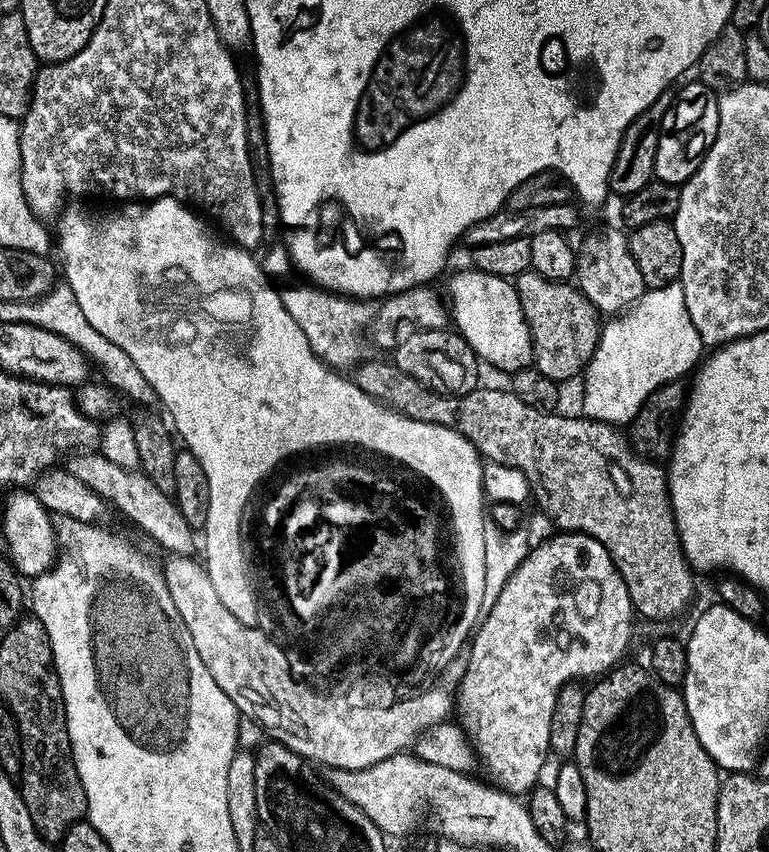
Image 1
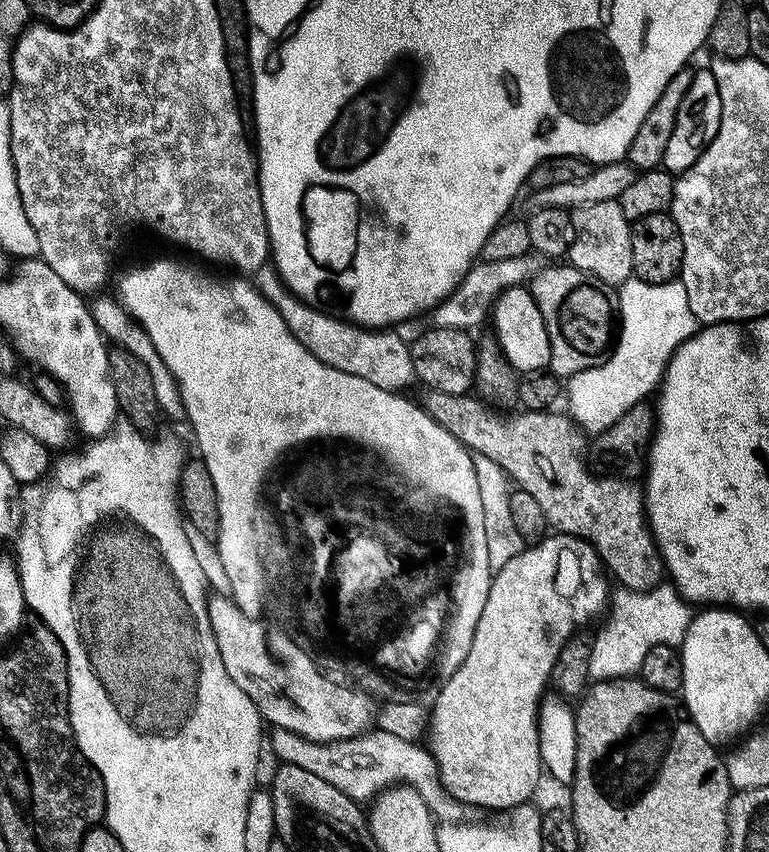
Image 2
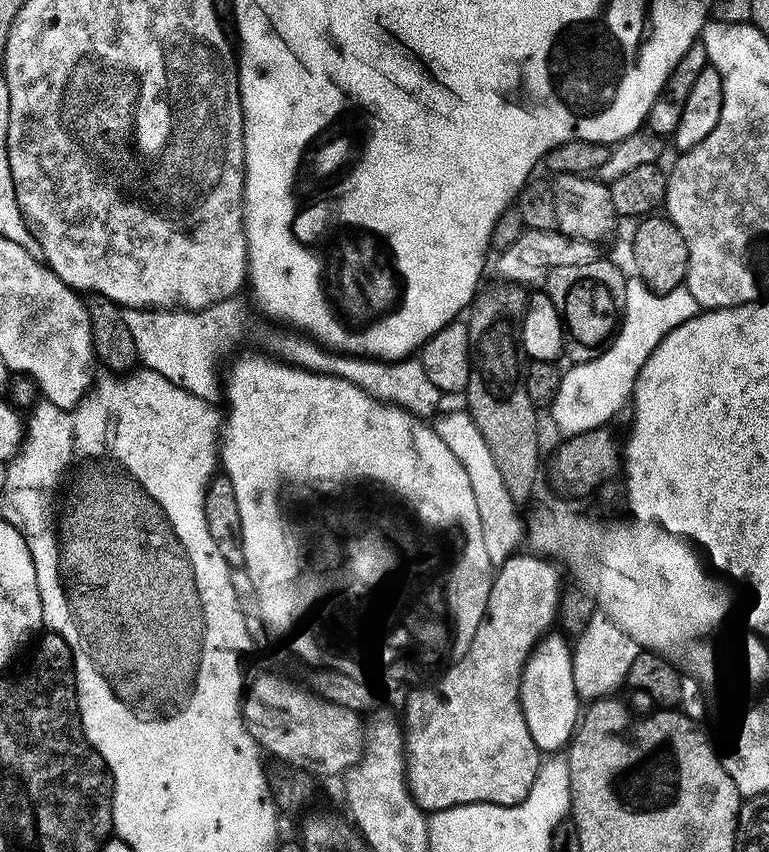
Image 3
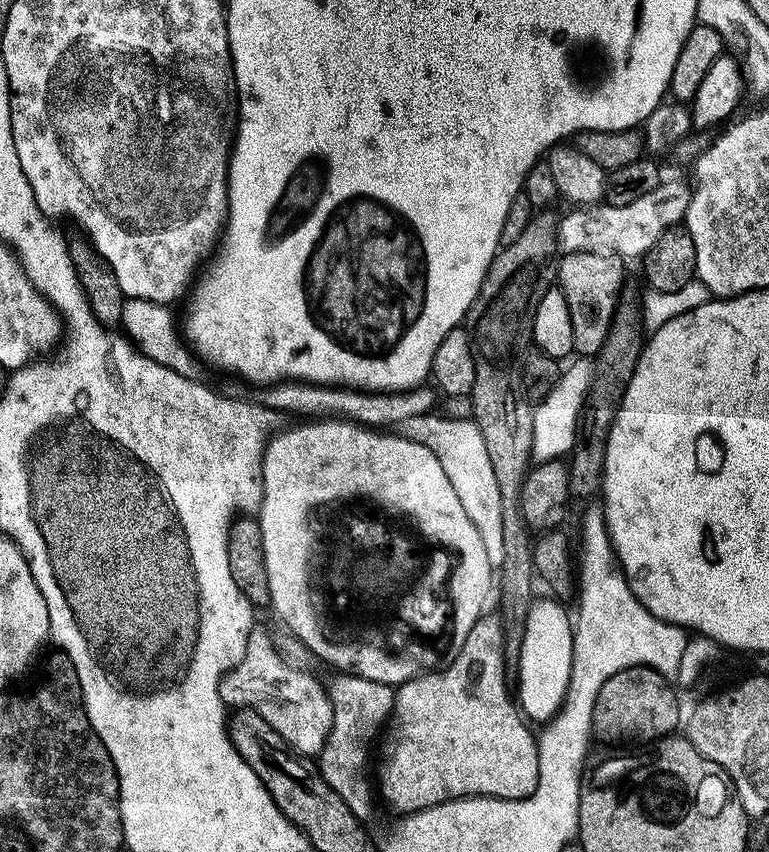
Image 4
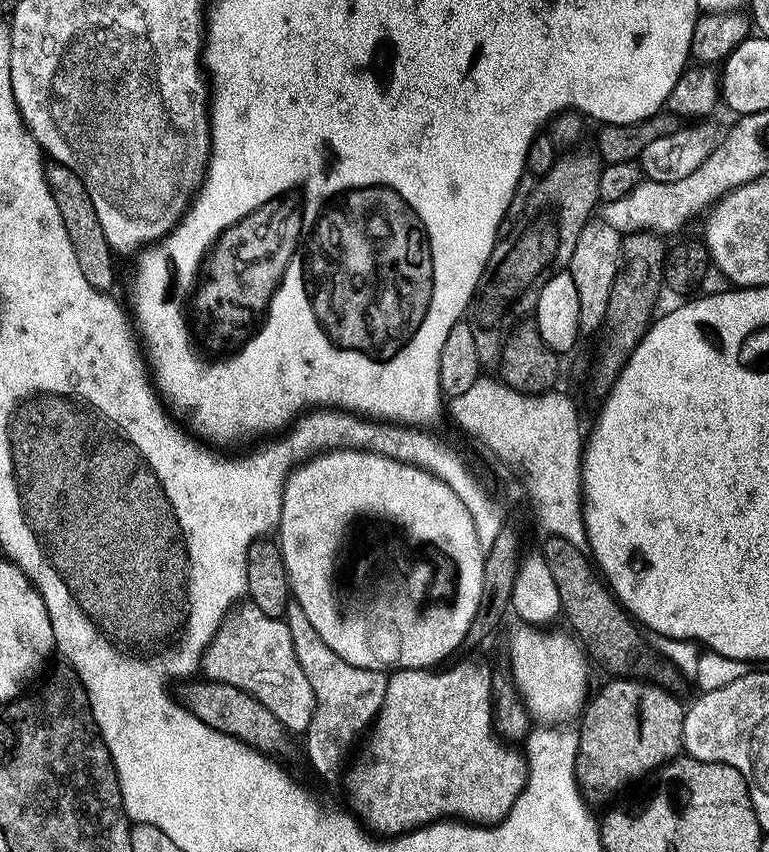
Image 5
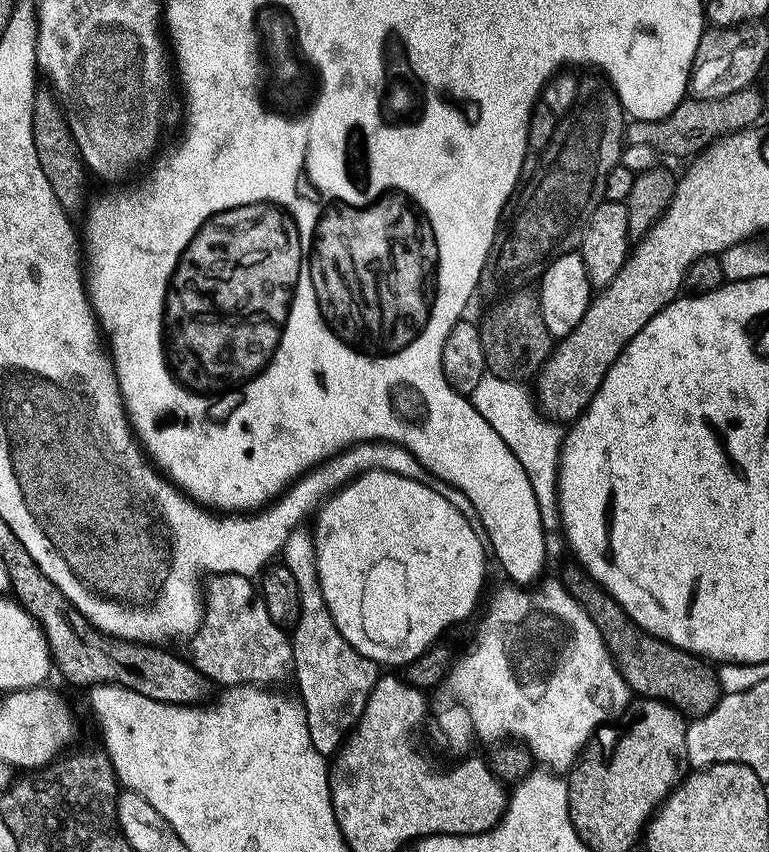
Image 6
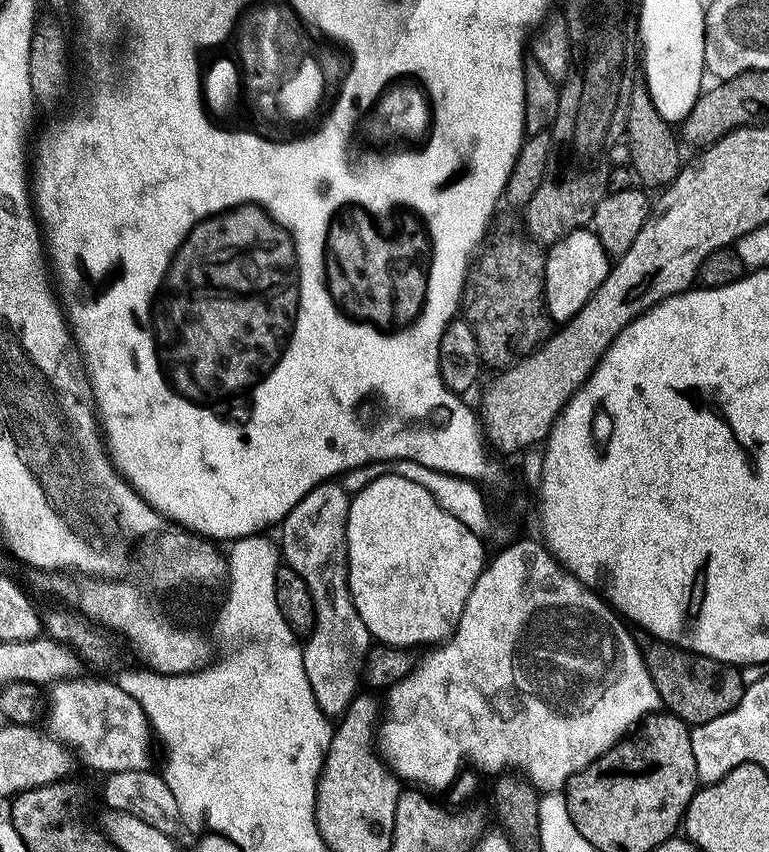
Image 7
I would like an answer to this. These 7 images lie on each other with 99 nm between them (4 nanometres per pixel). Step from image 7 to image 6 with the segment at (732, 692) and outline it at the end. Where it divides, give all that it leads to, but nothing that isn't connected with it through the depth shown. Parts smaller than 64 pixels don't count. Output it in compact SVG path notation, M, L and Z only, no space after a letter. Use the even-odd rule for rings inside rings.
M570 564L563 574L561 583L571 596L584 606L592 621L598 626L611 650L616 667L623 674L629 689L645 699L662 700L679 709L687 717L705 716L721 698L720 684L715 669L705 659L649 634L622 608L604 588L577 564Z

